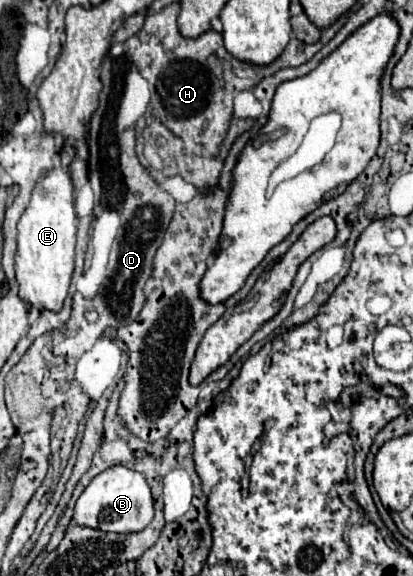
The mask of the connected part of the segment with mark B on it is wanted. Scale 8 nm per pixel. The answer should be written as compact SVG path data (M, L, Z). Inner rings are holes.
M116 464L100 472L82 492L74 508L74 520L80 526L98 528L106 532L120 532L120 534L144 530L152 518L154 518L154 500L146 478L140 472L130 470L122 464Z

